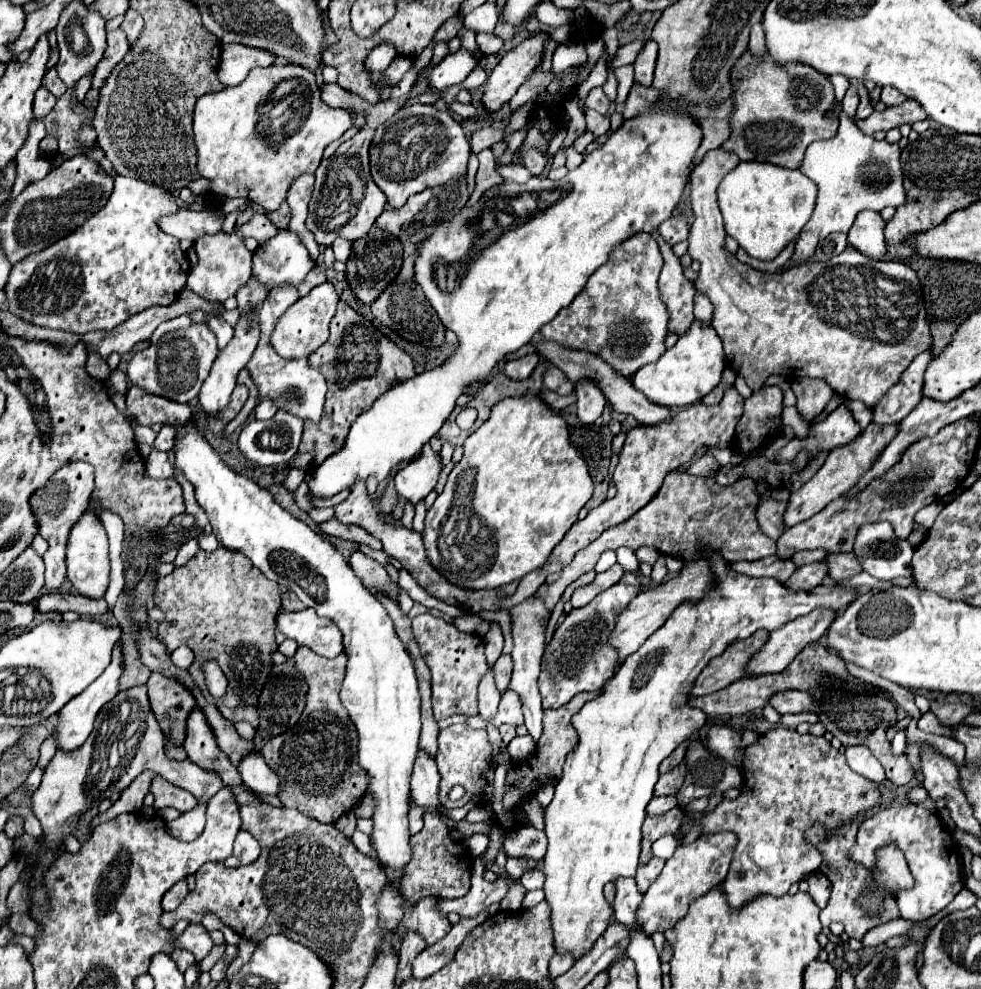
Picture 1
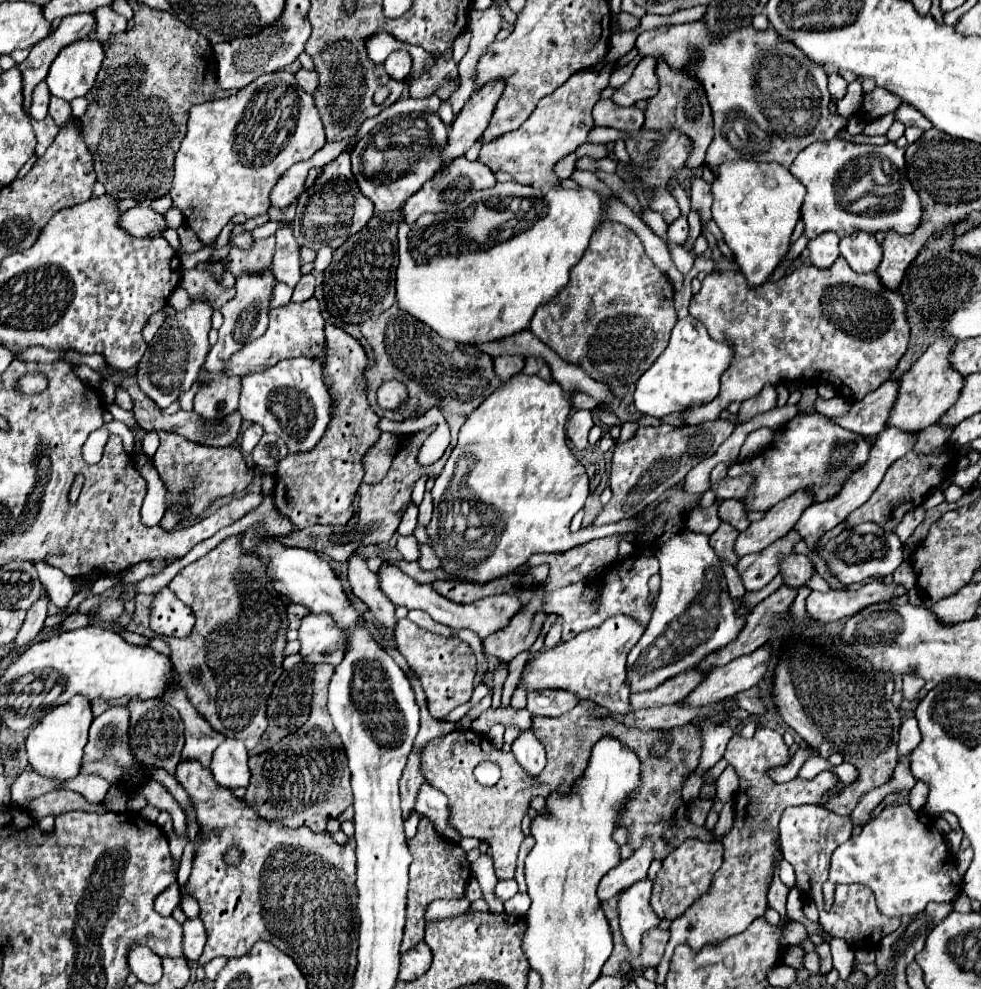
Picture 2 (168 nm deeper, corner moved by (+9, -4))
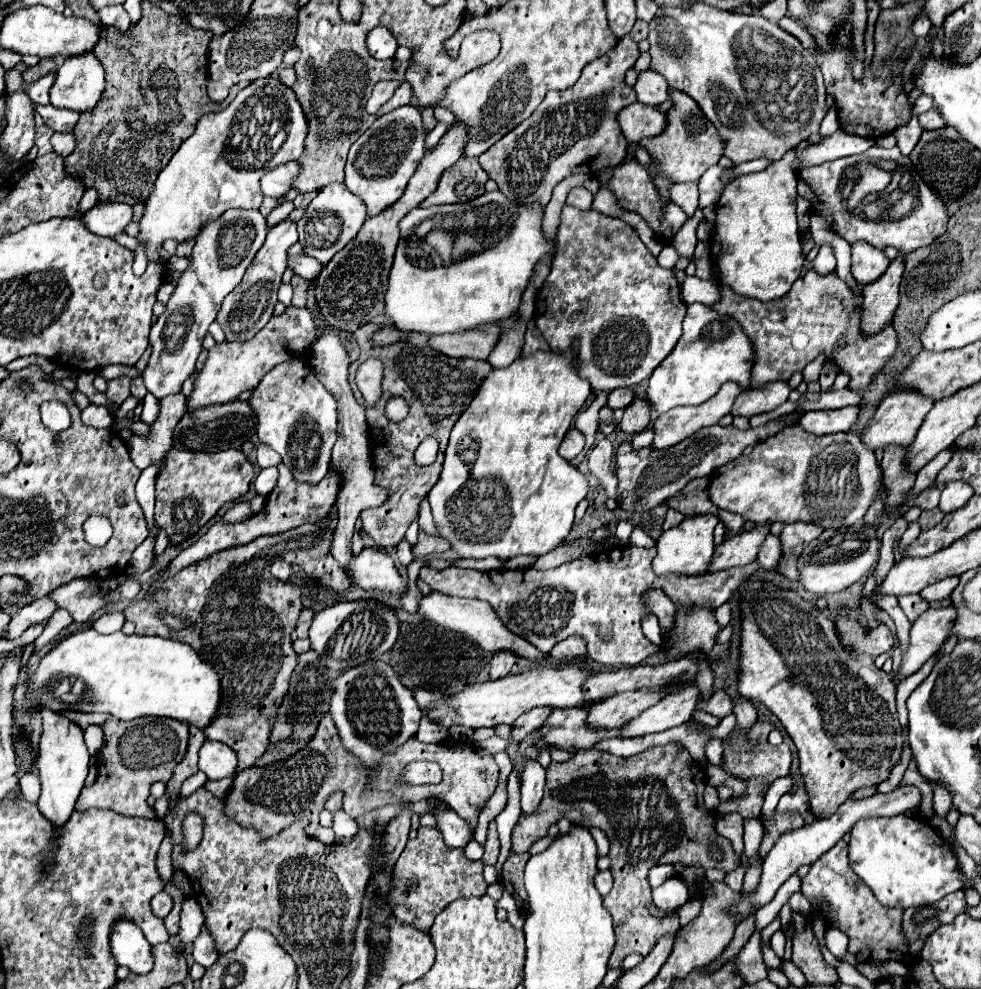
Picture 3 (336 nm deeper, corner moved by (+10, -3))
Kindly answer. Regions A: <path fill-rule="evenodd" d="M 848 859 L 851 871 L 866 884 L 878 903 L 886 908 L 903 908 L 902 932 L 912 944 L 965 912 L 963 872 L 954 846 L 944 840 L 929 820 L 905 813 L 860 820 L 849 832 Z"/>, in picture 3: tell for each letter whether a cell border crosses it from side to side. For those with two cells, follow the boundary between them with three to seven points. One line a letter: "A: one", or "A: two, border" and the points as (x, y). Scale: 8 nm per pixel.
A: two, border (962, 889), (957, 889), (931, 903), (911, 906), (903, 910)

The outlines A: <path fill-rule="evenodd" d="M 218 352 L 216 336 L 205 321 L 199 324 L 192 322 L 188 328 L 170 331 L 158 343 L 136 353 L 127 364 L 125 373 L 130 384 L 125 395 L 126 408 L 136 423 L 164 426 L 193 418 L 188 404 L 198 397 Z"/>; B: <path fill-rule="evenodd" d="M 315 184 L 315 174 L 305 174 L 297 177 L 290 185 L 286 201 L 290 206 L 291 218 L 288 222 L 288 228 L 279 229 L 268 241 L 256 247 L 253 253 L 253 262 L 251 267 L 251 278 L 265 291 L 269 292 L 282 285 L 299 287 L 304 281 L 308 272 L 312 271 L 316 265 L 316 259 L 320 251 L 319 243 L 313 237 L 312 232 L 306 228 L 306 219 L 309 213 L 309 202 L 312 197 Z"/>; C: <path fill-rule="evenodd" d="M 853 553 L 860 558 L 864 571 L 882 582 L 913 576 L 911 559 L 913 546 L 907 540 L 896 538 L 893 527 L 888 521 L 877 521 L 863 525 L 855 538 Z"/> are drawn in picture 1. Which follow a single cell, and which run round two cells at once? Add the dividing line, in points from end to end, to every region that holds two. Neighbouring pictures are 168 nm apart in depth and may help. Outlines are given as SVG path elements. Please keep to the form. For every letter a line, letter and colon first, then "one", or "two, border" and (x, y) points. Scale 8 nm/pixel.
A: two, border (130, 385), (139, 386), (152, 394), (158, 394), (187, 404)
B: two, border (286, 228), (296, 233), (300, 242), (315, 260)
C: one

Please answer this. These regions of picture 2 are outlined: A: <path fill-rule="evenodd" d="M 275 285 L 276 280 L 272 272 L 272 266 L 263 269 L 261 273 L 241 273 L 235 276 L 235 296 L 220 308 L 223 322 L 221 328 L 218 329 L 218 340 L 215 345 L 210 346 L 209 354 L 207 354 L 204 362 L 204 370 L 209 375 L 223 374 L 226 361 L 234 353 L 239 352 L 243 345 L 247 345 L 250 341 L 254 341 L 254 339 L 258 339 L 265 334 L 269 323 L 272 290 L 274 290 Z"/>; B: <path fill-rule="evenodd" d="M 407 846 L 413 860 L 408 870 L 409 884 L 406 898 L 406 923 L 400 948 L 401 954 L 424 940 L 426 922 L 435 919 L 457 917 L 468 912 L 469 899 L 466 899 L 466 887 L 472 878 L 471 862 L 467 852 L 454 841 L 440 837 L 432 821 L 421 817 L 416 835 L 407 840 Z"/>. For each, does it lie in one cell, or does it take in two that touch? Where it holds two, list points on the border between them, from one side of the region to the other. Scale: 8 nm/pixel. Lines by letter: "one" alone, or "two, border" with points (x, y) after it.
A: one
B: two, border (464, 896), (460, 898), (436, 898), (426, 907), (424, 915), (426, 921)

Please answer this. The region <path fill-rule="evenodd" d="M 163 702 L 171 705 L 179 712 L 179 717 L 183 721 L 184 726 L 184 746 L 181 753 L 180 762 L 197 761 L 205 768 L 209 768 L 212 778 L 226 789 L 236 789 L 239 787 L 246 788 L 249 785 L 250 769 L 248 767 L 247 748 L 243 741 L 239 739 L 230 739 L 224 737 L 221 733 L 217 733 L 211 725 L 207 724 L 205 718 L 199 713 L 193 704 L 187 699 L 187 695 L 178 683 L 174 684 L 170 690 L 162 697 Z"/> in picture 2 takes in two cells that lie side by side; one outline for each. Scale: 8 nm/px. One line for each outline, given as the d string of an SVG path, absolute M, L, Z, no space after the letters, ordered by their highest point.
M178 683L165 693L162 700L175 707L183 721L184 746L180 762L197 761L201 766L208 768L215 749L222 745L226 737L217 733L211 725L207 724L205 718L197 713Z
M225 738L215 749L208 767L216 783L226 789L246 788L251 776L247 752L243 741Z

